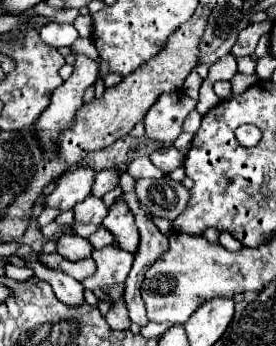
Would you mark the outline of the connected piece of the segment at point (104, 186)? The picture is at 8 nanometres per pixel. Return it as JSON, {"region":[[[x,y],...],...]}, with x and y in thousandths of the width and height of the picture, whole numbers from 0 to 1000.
{"region":[[[373,491],[344,509],[344,532],[337,532],[337,566],[351,572],[373,572],[395,549],[409,549],[424,532],[431,532],[431,509],[438,497],[431,491]]]}

